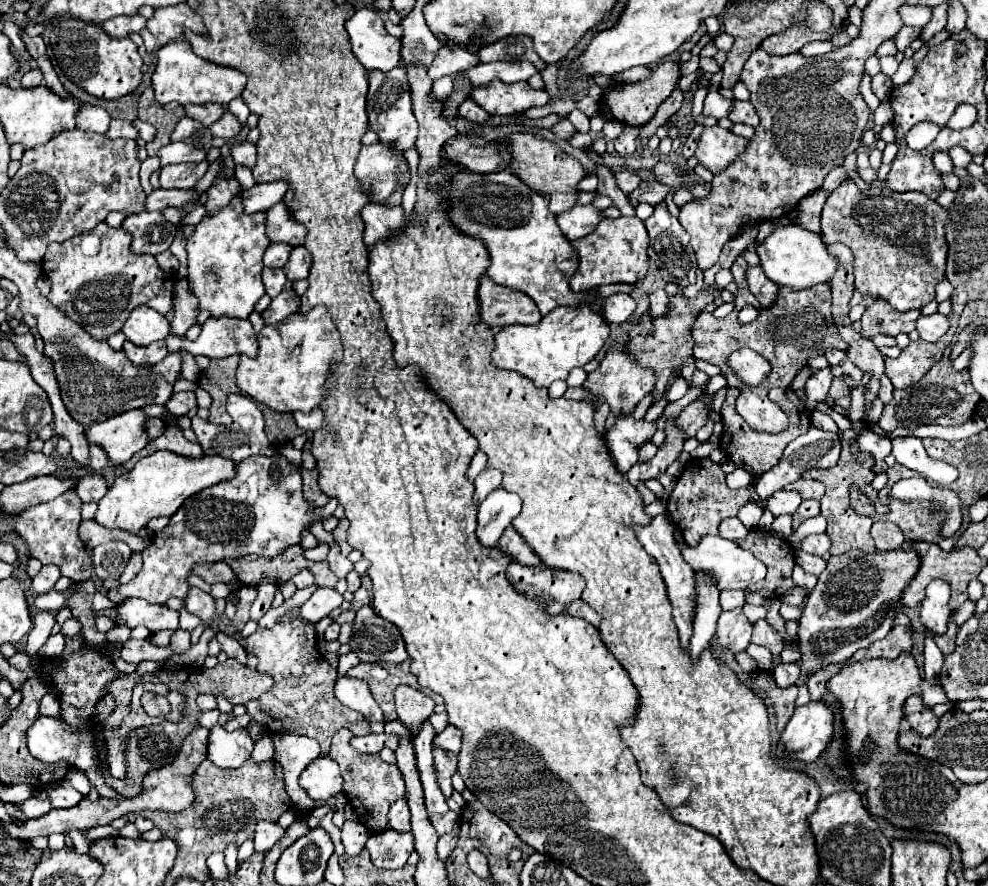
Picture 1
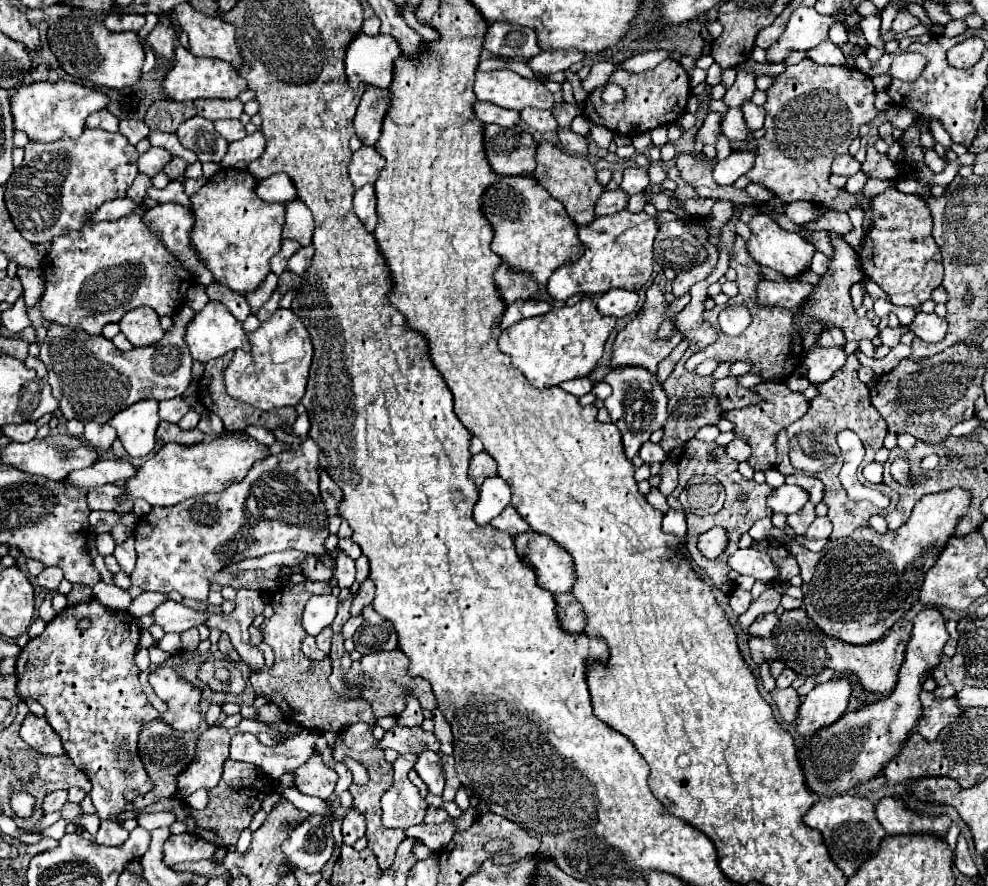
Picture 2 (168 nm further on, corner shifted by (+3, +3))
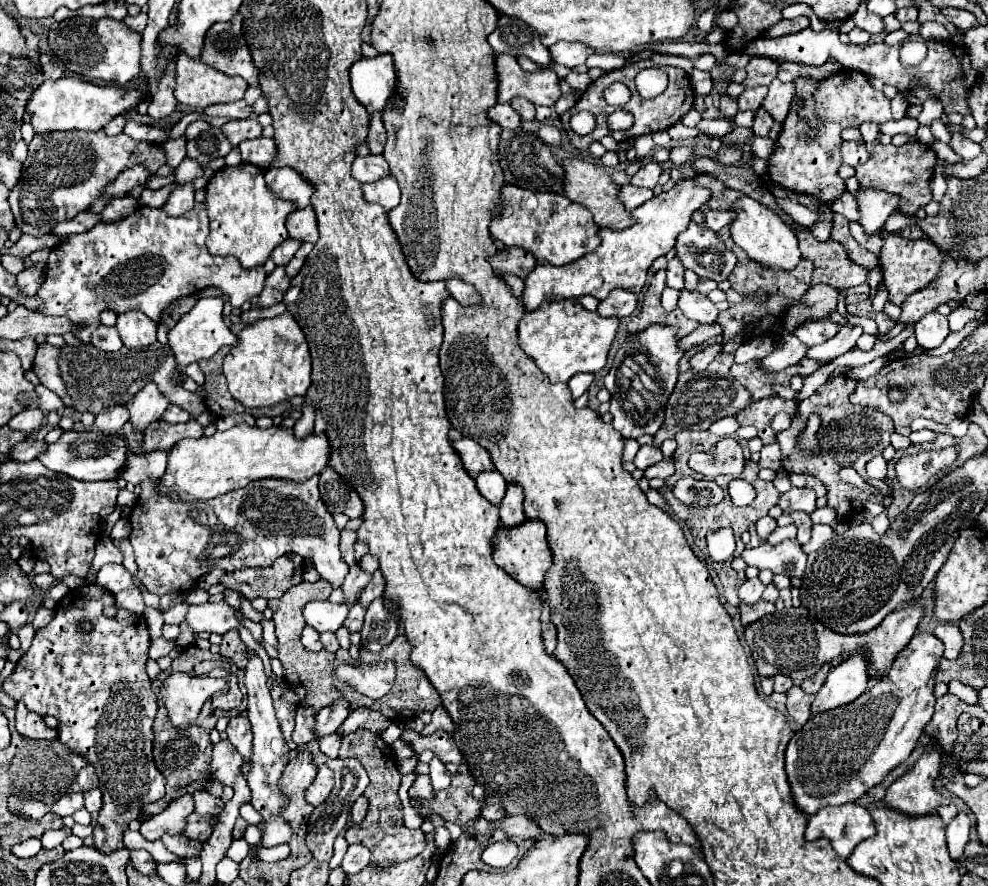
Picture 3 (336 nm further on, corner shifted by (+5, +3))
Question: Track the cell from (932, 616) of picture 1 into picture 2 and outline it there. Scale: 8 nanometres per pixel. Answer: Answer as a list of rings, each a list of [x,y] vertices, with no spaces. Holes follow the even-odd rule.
[[[928,606],[916,614],[912,638],[908,642],[906,658],[900,668],[894,692],[856,712],[846,712],[838,720],[838,724],[832,724],[832,728],[824,728],[824,732],[816,736],[810,736],[806,746],[800,750],[798,756],[804,766],[806,784],[810,790],[818,792],[820,796],[844,794],[850,788],[856,788],[858,784],[876,776],[884,768],[884,764],[896,756],[902,742],[914,730],[918,716],[922,714],[918,694],[922,690],[922,682],[938,664],[946,640],[948,632],[938,608]]]

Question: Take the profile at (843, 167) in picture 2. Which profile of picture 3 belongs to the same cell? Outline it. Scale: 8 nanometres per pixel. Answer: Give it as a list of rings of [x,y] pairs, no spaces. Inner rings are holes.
[[[844,142],[842,144],[842,158],[844,164],[850,166],[858,166],[862,162],[868,160],[868,150],[866,150],[866,142]]]

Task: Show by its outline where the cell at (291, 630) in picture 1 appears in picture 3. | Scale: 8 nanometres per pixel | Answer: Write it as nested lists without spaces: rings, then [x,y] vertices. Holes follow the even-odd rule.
[[[318,580],[314,584],[310,582],[302,582],[292,586],[280,600],[270,600],[270,608],[274,610],[274,624],[276,624],[276,636],[278,636],[278,658],[282,662],[282,666],[286,668],[286,686],[298,694],[300,698],[300,706],[310,704],[316,710],[330,706],[338,696],[338,688],[332,682],[334,676],[334,654],[332,652],[310,652],[300,644],[300,634],[302,628],[306,626],[304,616],[302,616],[302,608],[312,602],[312,600],[328,600],[332,588],[326,580]]]

